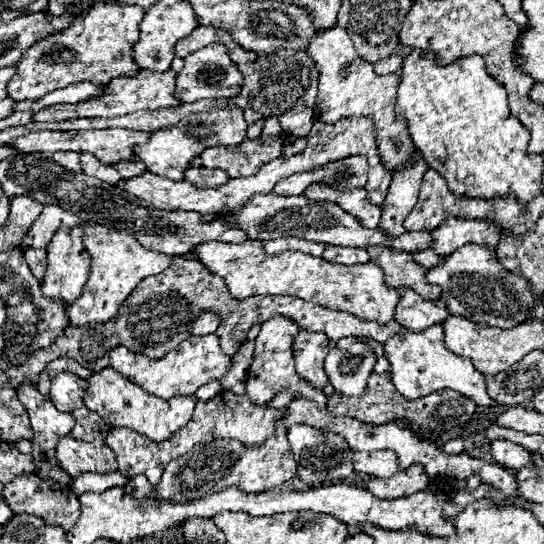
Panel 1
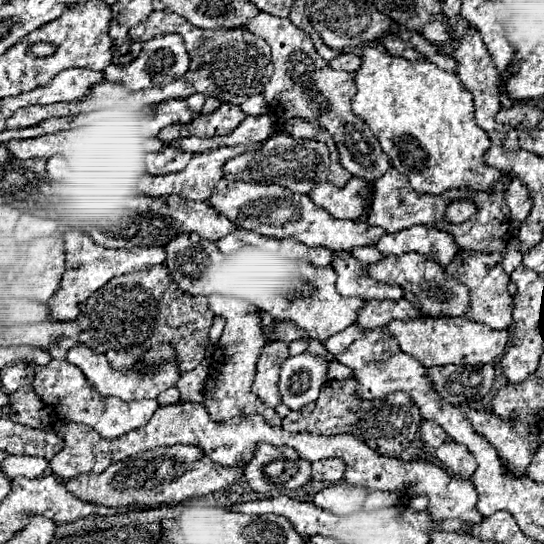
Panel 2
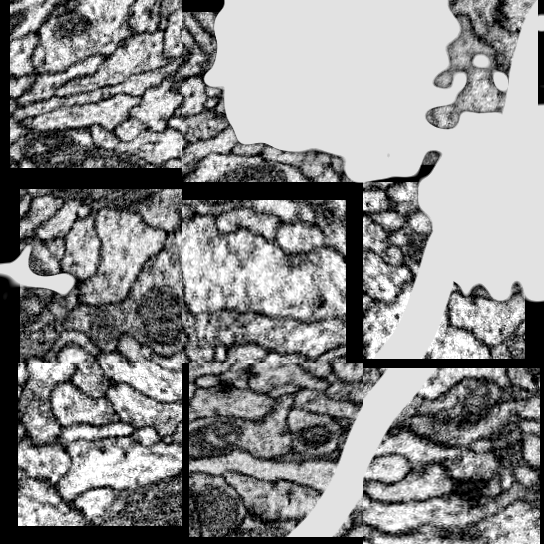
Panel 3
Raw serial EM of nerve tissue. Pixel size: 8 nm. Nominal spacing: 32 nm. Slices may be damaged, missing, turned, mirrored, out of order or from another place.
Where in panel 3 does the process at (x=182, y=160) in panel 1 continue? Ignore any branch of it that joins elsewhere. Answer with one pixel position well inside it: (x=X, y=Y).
(x=185, y=99)

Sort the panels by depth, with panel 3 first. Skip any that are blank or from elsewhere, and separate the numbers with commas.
3, 1, 2

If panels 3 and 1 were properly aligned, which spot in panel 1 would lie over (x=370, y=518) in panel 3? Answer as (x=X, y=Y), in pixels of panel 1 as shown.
(x=372, y=513)

